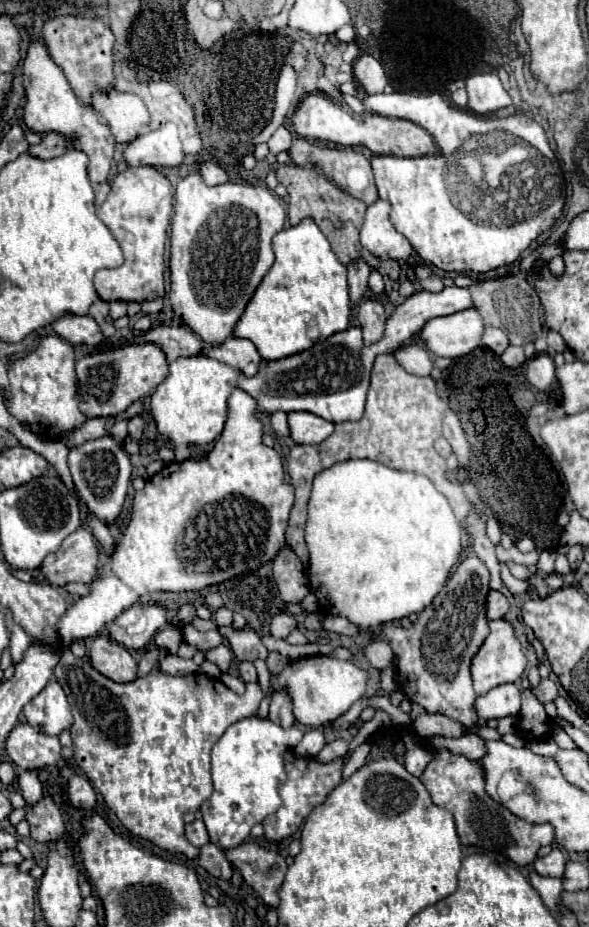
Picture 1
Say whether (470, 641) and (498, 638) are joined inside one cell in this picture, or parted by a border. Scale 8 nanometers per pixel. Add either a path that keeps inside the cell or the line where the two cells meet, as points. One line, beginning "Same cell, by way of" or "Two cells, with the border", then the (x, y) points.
Two cells, with the border (478, 695), (472, 685), (471, 660), (489, 635), (488, 621)

